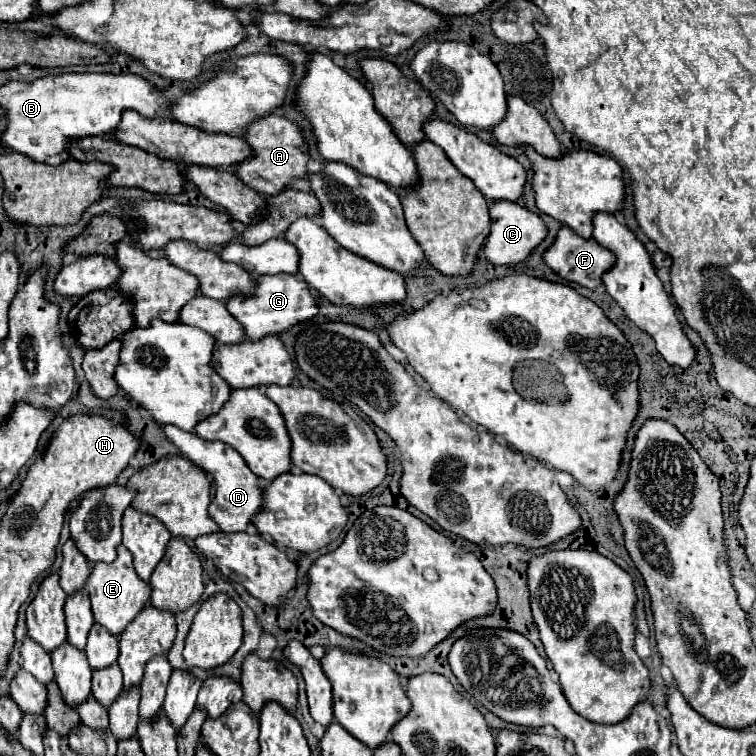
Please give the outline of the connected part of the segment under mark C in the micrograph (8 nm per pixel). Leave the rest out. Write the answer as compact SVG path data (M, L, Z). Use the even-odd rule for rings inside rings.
M492 202L490 204L490 220L492 228L486 236L486 242L482 246L482 254L492 264L516 264L522 262L546 236L546 226L542 218L516 202Z

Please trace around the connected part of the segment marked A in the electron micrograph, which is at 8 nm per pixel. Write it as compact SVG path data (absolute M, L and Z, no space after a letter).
M268 114L266 118L258 118L250 126L246 126L244 138L246 142L250 142L250 148L254 150L254 158L248 158L246 162L232 168L234 174L242 182L246 182L246 186L250 186L252 190L258 190L260 194L266 196L274 196L282 188L286 188L292 178L304 178L308 174L306 164L310 156L308 156L306 142L300 134L300 128L290 120L280 118L276 114Z

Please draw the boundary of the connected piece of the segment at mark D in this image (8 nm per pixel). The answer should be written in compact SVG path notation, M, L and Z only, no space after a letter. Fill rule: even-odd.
M170 424L160 426L160 428L162 428L162 434L180 450L180 454L184 454L190 462L194 462L198 468L202 468L206 474L212 476L216 494L214 494L214 500L212 500L208 512L210 512L210 518L214 518L214 522L220 526L220 530L222 532L246 530L246 526L252 522L252 516L262 506L262 490L258 486L258 476L252 474L252 470L246 466L244 458L228 444L202 440L192 432L178 430L176 426L170 426Z

